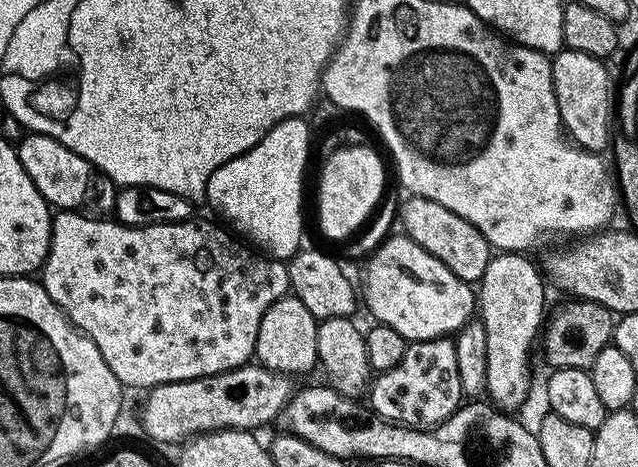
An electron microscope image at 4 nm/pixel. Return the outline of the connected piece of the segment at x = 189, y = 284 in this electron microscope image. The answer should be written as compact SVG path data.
M63 210L53 214L53 235L49 245L49 254L45 258L45 265L39 271L39 281L45 287L47 296L51 296L53 303L60 306L61 311L69 317L69 321L97 345L103 360L107 360L107 368L111 368L111 372L115 372L122 387L152 388L168 382L206 378L212 374L222 374L237 366L246 365L254 357L257 348L257 333L259 324L263 320L263 314L277 300L286 297L291 290L289 268L282 259L270 258L268 254L258 252L252 245L234 237L224 225L216 226L213 222L190 220L175 224L124 226L123 223L116 220L100 222L97 218L88 218L87 215L81 213L85 212Z

